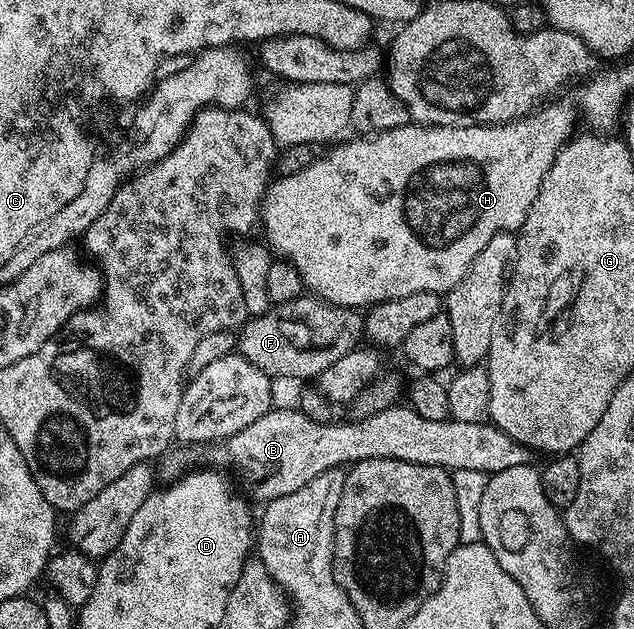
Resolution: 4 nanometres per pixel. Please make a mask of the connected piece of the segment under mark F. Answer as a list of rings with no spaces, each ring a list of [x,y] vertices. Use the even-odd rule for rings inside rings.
[[[303,296],[292,300],[291,302],[277,303],[273,308],[266,311],[265,314],[259,314],[251,317],[237,331],[236,350],[243,358],[246,358],[260,372],[269,374],[271,379],[278,378],[310,378],[317,379],[328,364],[336,364],[340,356],[355,349],[359,345],[358,341],[364,338],[364,318],[361,313],[353,306],[333,306],[331,302],[326,302],[322,298],[313,296]]]

